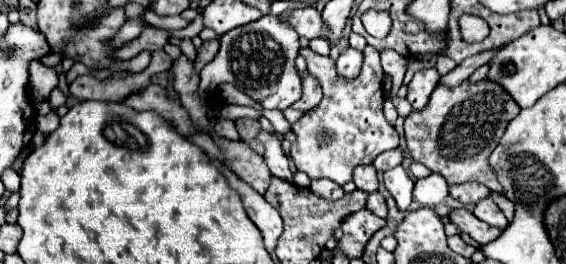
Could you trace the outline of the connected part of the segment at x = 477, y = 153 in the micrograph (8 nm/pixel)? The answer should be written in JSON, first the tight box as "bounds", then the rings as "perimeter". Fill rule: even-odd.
{"bounds":[404,79,521,193],"perimeter":[[[489,79],[477,83],[463,81],[453,89],[439,85],[431,95],[429,105],[423,111],[413,110],[404,121],[407,151],[417,163],[423,163],[433,173],[441,173],[449,185],[477,181],[487,185],[493,193],[503,193],[501,183],[489,165],[489,155],[519,111],[521,107],[513,97]]]}

